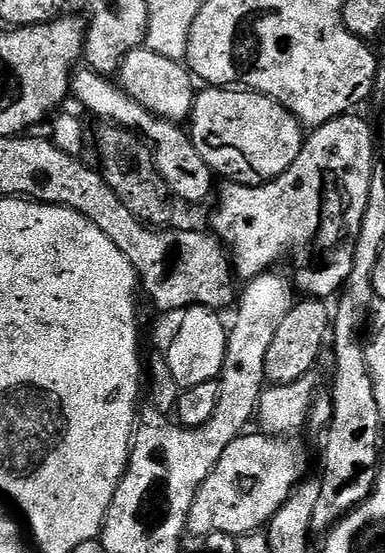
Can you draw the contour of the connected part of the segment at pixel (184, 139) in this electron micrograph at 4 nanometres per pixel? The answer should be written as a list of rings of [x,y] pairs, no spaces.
[[[88,69],[81,70],[78,70],[73,76],[72,98],[74,100],[77,98],[91,114],[105,119],[101,121],[106,124],[126,127],[129,131],[137,132],[153,148],[153,157],[157,160],[157,171],[163,177],[165,184],[169,186],[170,192],[180,202],[182,199],[185,203],[201,203],[209,194],[209,198],[214,194],[214,173],[207,165],[207,161],[203,161],[203,157],[199,157],[188,130],[180,131],[182,128],[178,124],[152,115],[143,105],[139,105],[139,101],[135,101],[118,86],[112,78]]]

